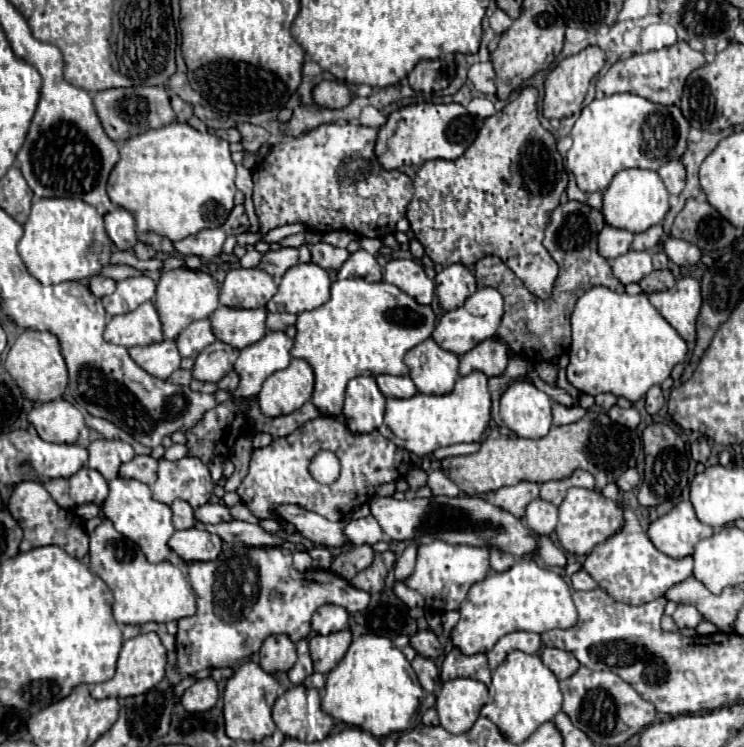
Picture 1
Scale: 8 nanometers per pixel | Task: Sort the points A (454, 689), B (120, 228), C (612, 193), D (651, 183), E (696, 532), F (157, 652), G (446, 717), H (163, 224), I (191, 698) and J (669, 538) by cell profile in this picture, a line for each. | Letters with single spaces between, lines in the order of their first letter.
A G
B
C D
E J
F
H
I

